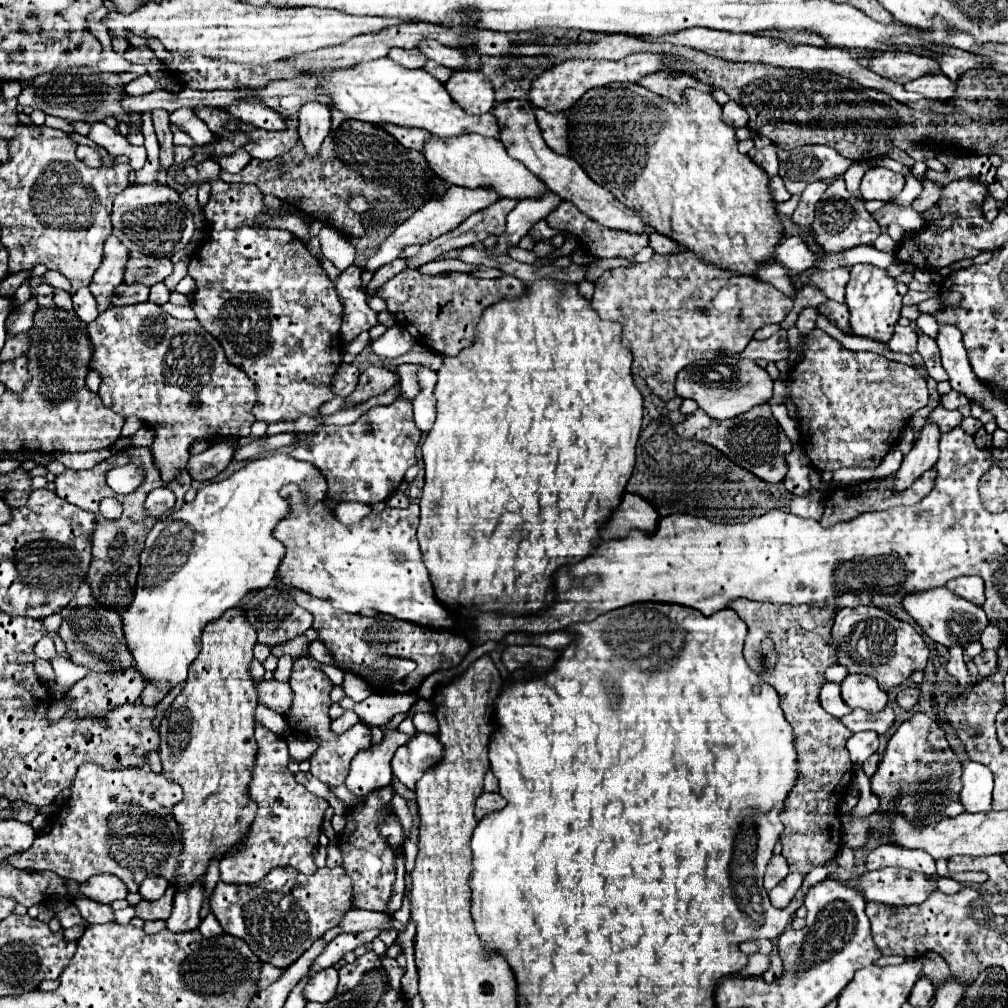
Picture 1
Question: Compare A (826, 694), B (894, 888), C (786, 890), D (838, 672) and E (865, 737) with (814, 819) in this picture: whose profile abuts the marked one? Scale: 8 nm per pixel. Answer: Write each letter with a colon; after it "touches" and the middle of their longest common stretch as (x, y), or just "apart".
A: touches (823, 707)
B: apart
C: touches (798, 871)
D: touches (826, 670)
E: touches (848, 751)

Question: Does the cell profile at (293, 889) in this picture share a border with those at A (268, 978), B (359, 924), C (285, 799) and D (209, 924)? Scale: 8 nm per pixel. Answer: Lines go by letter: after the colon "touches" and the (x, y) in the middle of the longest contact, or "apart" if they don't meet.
A: touches (273, 965)
B: touches (343, 915)
C: touches (267, 874)
D: touches (218, 922)

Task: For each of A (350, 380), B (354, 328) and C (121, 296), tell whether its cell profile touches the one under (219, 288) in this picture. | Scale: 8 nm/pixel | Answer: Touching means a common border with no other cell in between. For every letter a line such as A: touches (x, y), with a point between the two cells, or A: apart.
A: touches (332, 378)
B: touches (342, 312)
C: apart

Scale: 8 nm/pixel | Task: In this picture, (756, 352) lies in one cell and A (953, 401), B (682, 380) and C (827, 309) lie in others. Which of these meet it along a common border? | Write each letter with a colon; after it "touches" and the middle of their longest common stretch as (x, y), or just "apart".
A: apart
B: touches (744, 358)
C: apart

